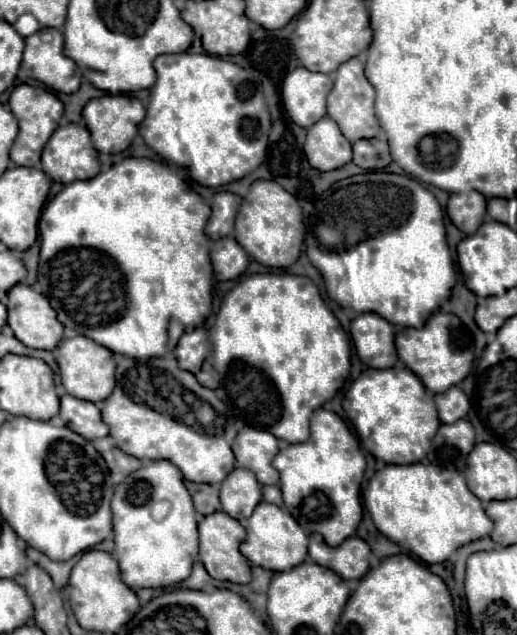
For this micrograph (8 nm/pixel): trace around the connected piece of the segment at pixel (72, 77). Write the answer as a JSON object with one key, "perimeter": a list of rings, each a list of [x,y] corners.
{"perimeter":[[[41,29],[29,38],[25,38],[25,52],[23,52],[21,68],[25,70],[25,74],[29,78],[39,80],[41,84],[49,86],[55,92],[63,92],[63,94],[77,92],[77,88],[81,84],[81,70],[69,56],[65,56],[63,50],[65,50],[65,40],[59,30]]]}

